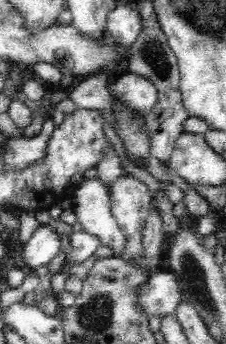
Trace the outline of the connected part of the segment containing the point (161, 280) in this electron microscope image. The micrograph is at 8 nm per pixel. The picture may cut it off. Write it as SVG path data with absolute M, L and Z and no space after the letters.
M157 272L138 289L137 298L147 316L173 314L182 299L177 276L172 272Z

